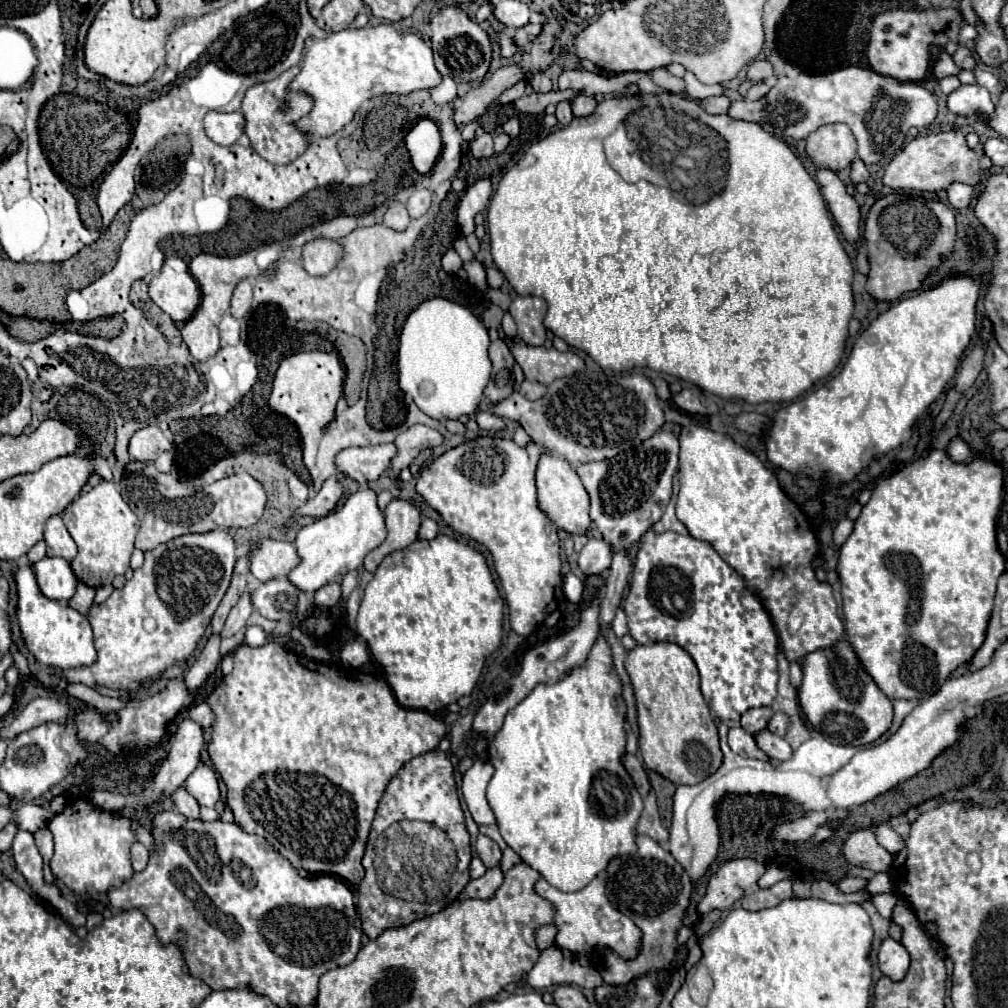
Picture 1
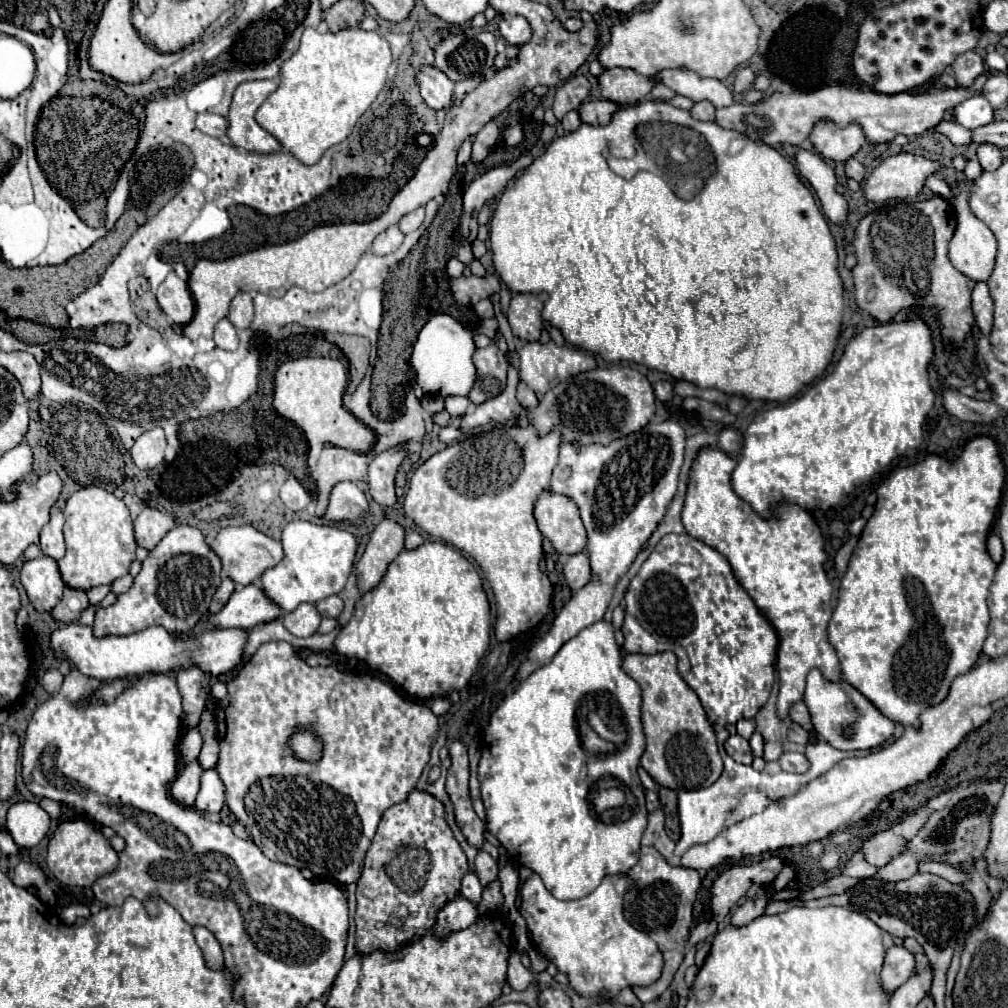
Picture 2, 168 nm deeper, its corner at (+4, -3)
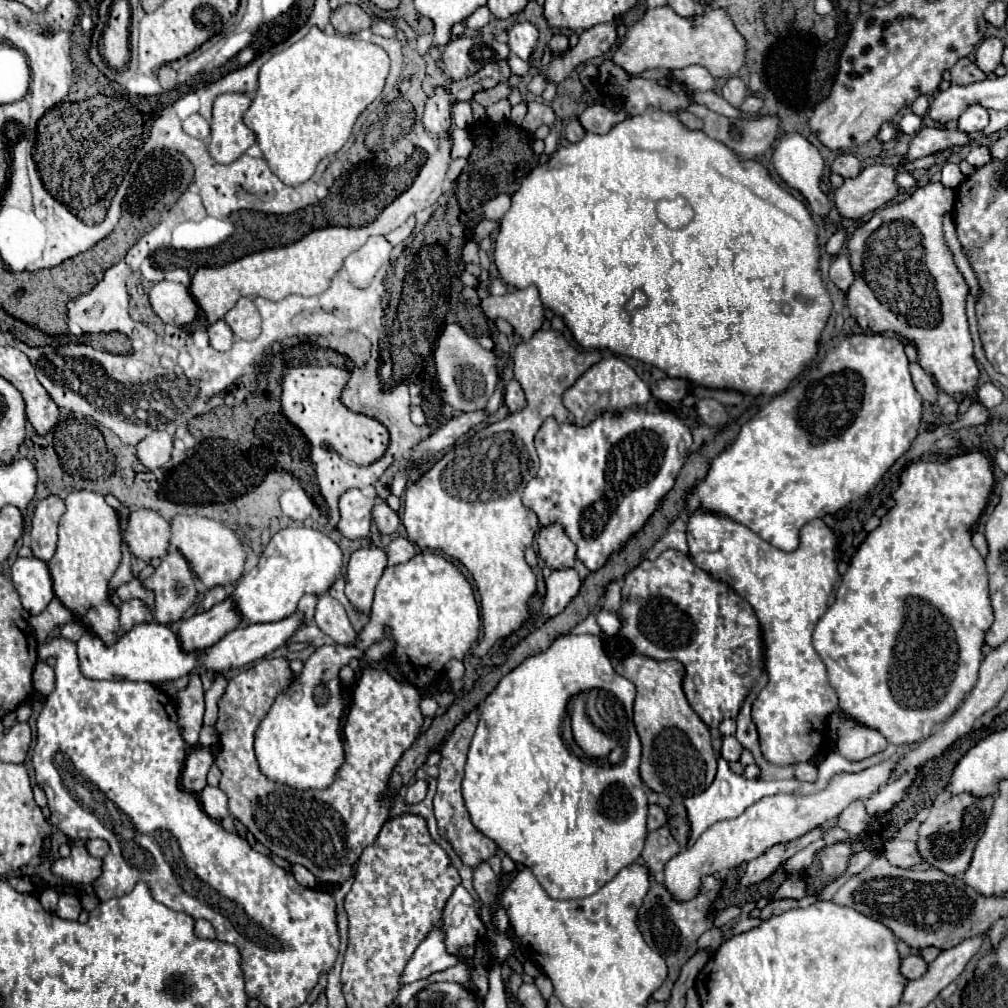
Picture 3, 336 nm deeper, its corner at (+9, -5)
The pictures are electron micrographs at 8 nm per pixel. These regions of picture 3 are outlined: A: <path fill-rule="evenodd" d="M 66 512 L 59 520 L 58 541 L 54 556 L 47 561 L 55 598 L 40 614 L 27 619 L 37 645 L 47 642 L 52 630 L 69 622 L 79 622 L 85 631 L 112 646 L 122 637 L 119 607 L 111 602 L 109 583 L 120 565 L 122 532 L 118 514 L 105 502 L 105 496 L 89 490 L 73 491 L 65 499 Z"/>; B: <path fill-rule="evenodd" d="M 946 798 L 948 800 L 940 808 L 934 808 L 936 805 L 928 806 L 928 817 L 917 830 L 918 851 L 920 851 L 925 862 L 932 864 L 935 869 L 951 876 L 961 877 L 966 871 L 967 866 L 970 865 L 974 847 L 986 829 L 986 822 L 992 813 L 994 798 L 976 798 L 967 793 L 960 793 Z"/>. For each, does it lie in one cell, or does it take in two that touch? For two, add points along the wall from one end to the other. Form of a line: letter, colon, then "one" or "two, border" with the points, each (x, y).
A: two, border (55, 598), (73, 614), (75, 620)
B: one

